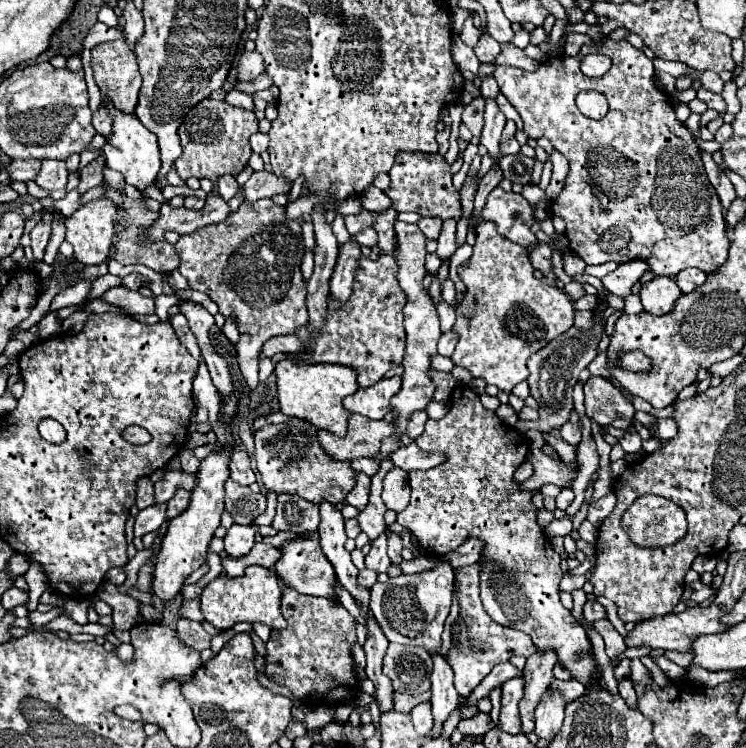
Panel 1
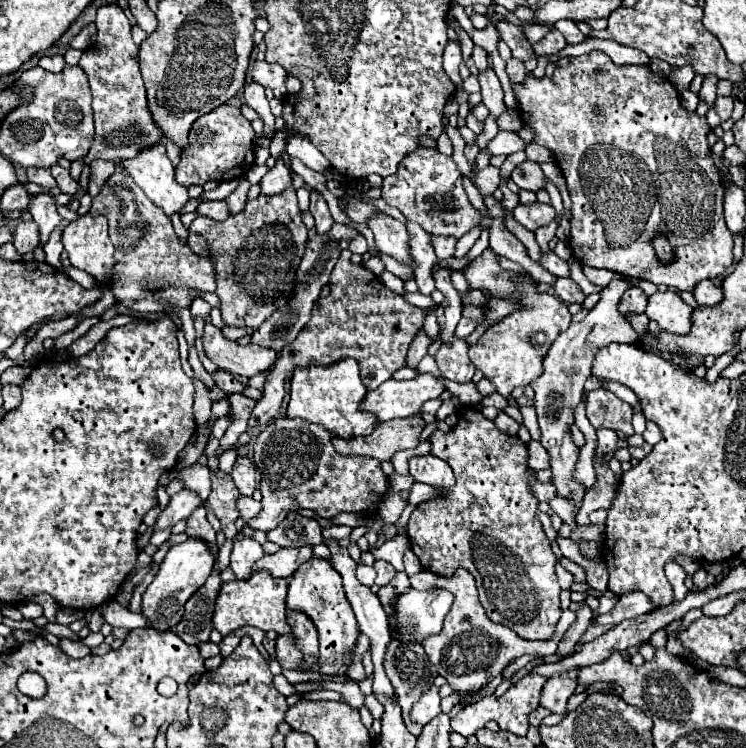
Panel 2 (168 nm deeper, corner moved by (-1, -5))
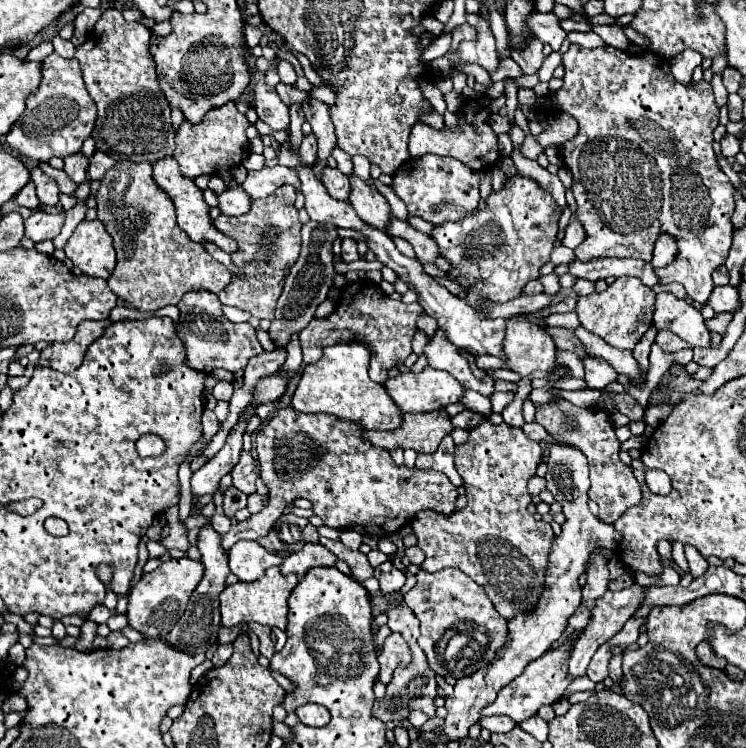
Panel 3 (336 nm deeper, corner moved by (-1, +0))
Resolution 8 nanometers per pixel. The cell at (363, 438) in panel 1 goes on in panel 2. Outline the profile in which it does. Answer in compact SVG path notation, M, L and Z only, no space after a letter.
M420 414L410 418L394 418L382 422L370 436L358 438L334 438L334 448L344 456L370 456L380 462L390 460L398 450L416 448L426 422Z

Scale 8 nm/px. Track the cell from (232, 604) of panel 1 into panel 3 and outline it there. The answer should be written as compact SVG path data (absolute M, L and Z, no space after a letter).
M270 567L262 579L254 583L234 583L226 585L226 589L220 593L220 613L222 613L222 625L234 627L238 623L260 623L268 627L280 627L286 629L286 615L288 615L288 595L298 585L298 575L280 575L278 567Z

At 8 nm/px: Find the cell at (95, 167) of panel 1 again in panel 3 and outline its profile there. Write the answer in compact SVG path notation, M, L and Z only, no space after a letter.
M96 151L94 155L92 155L92 159L90 159L90 167L88 167L88 177L90 177L90 181L100 181L102 177L104 177L104 173L110 169L110 167L114 167L114 159L110 157L110 155L106 155L106 153L102 153L102 151Z

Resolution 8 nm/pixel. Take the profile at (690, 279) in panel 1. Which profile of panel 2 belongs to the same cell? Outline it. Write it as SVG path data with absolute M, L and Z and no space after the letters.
M704 280L696 286L694 290L694 298L700 306L716 306L718 302L722 302L724 292L720 286L716 286L712 280Z

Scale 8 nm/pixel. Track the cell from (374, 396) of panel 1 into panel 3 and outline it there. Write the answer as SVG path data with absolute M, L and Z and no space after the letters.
M424 367L420 373L414 371L406 371L400 373L396 377L390 377L384 383L388 395L392 397L392 401L398 405L398 409L402 409L402 413L424 413L424 411L436 411L448 403L456 403L462 395L464 395L464 387L446 371L438 371L432 367Z

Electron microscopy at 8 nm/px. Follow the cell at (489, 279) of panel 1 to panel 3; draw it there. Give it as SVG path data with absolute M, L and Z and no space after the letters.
M518 315L506 321L506 337L504 337L504 357L494 357L494 355L478 355L476 357L476 365L484 371L490 369L512 369L516 371L520 377L530 375L532 371L552 371L556 367L556 345L552 341L552 337L548 335L548 327L546 325L538 325L532 319L528 319L528 315Z

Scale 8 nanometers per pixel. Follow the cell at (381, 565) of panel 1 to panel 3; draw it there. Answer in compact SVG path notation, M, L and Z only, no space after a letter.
M390 561L378 565L374 569L374 577L380 581L382 593L394 593L406 583L406 575L398 567L394 567L394 563Z

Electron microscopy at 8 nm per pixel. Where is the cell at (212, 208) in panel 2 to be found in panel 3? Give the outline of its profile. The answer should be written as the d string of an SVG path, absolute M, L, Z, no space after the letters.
M240 187L226 189L222 195L218 195L218 207L222 215L228 215L228 217L238 217L246 213L250 209L250 203L252 203L250 197Z

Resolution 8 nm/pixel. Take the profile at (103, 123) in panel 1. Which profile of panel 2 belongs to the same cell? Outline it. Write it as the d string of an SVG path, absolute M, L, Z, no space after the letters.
M106 4L98 8L96 14L96 42L84 50L80 68L88 76L90 92L92 92L92 108L96 122L96 136L90 152L84 162L92 164L92 160L102 158L110 162L122 162L138 154L138 150L146 150L146 146L154 146L162 142L162 130L154 126L146 88L140 74L138 62L138 46L132 40L132 26L124 16L118 4Z

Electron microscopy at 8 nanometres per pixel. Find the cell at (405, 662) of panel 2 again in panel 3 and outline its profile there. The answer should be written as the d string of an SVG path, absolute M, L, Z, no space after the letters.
M390 633L388 639L384 641L384 649L382 655L378 657L380 663L380 673L378 679L382 683L390 683L392 673L398 667L408 667L412 663L412 655L410 655L410 647L404 641L404 637L400 633Z

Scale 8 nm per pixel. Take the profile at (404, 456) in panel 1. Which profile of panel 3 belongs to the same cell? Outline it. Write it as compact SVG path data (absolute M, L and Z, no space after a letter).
M446 435L440 441L440 445L434 453L418 455L416 457L416 467L422 469L422 471L440 471L450 479L450 483L454 487L462 485L462 477L458 475L458 471L454 467L454 441L452 441L450 435Z

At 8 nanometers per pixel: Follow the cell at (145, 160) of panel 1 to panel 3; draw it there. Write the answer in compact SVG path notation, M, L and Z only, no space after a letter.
M162 157L158 159L154 165L152 165L152 171L154 171L154 181L156 185L172 199L174 203L174 209L176 209L176 217L178 217L178 227L184 229L188 233L188 237L192 241L212 241L216 243L218 247L222 247L226 253L232 253L236 249L236 241L226 237L224 233L220 233L218 229L214 229L210 217L208 217L208 205L204 203L202 199L202 191L194 185L192 179L186 179L182 177L180 169L178 169L178 163L172 159L172 157Z

